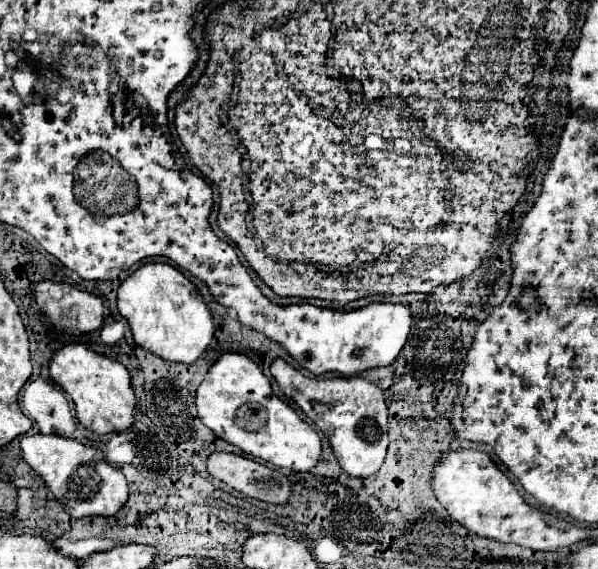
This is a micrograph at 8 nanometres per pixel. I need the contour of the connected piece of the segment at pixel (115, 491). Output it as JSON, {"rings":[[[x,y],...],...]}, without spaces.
{"rings":[[[42,433],[24,435],[20,447],[24,461],[38,477],[44,479],[54,497],[66,507],[70,517],[114,517],[128,501],[128,483],[124,473],[118,467],[108,465],[100,449],[82,445],[74,439],[64,439],[60,435]]]}

